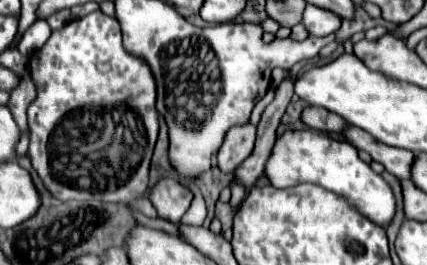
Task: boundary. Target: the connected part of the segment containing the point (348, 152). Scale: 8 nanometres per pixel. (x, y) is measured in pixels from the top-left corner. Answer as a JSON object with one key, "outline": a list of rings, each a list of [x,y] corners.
{"outline":[[[302,129],[302,131],[284,131],[276,137],[276,143],[272,147],[272,153],[266,161],[264,173],[268,181],[276,189],[286,189],[300,183],[314,183],[320,185],[340,197],[344,197],[354,209],[358,209],[362,215],[372,219],[378,225],[388,225],[394,217],[394,195],[388,183],[370,169],[368,163],[364,163],[358,157],[358,151],[338,139],[332,139],[326,133]]]}

